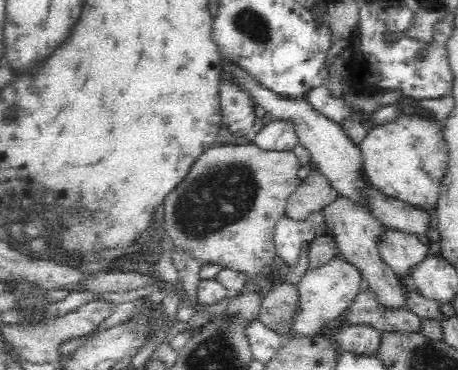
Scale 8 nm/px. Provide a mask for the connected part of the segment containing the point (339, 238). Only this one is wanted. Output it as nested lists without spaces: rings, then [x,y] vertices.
[[[338,196],[329,206],[322,210],[327,226],[326,235],[335,239],[341,257],[349,265],[359,269],[363,279],[369,282],[369,290],[375,292],[378,302],[388,310],[405,310],[409,302],[406,278],[399,277],[381,258],[379,242],[385,234],[381,224],[365,207],[357,207],[345,197]]]

